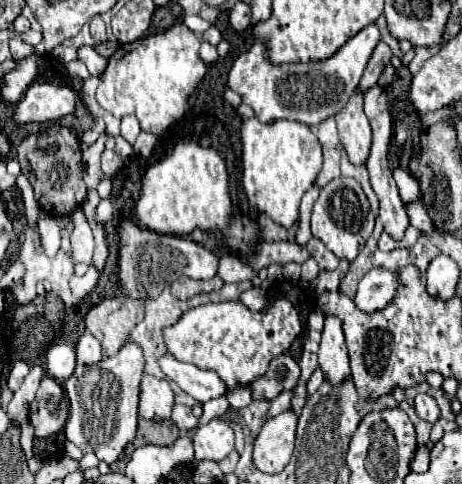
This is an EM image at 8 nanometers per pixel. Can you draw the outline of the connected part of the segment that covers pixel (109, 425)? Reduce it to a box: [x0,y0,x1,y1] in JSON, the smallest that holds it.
[65,342,145,464]

